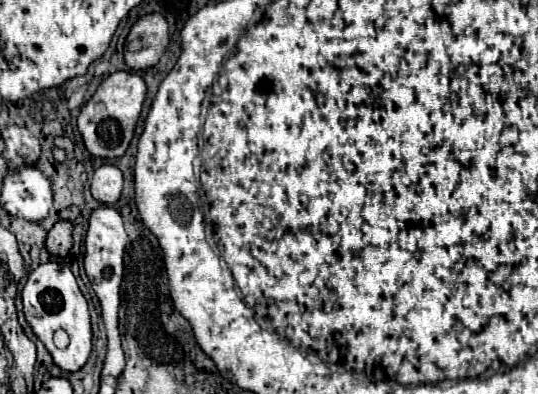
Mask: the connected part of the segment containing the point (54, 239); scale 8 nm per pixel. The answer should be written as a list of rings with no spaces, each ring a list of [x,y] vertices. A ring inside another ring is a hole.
[[[59,221],[53,225],[53,229],[47,235],[47,251],[53,257],[63,259],[71,249],[71,231],[73,225],[69,221]]]

